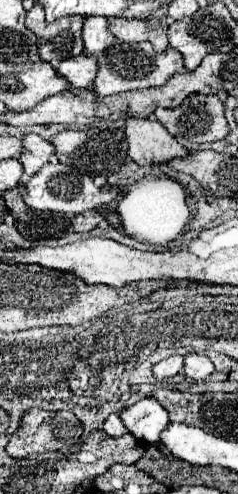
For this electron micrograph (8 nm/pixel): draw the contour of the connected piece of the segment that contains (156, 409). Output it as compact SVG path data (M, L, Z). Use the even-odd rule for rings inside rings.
M143 398L119 416L135 438L149 444L159 442L159 434L169 426L169 412L155 398Z

